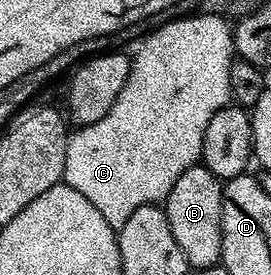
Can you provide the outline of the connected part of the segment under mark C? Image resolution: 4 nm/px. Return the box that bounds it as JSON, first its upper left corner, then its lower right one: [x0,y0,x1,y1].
[62,17,232,231]

